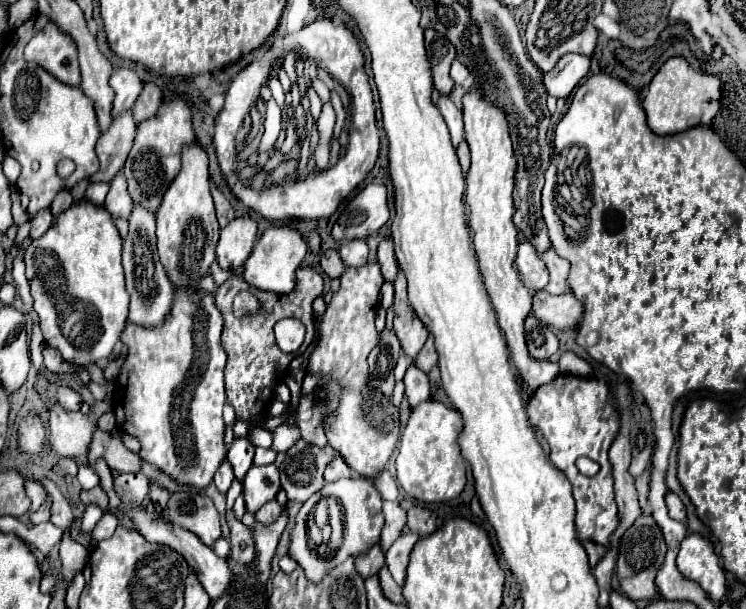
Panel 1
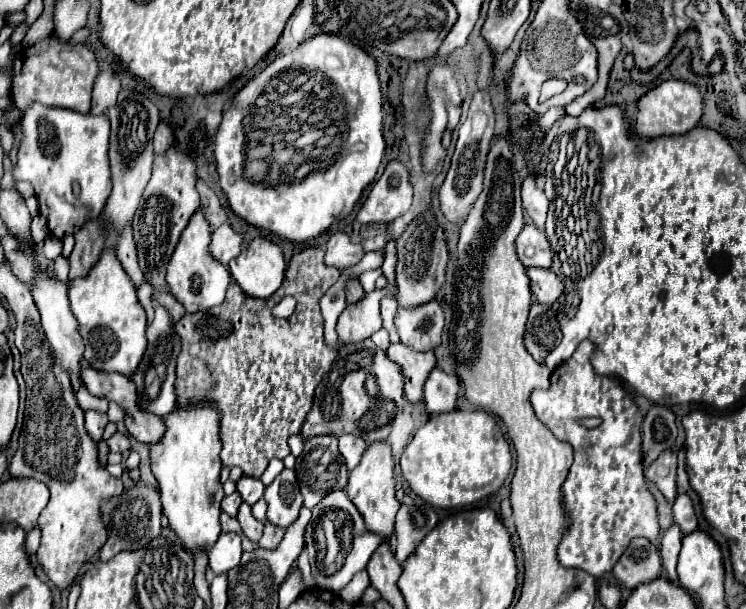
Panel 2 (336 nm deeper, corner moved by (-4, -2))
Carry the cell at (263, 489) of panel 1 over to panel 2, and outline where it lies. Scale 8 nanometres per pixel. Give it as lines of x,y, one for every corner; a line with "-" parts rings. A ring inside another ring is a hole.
284,469
264,491
268,503
268,521
276,527
290,527
300,513
302,493
292,469

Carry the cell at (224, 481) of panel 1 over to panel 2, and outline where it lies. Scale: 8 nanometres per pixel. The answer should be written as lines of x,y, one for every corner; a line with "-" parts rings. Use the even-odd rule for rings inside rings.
234,491
232,495
224,497
224,501
222,501
222,511
228,513
230,517
236,517
236,515
238,515
238,507
240,507
240,503
242,503
242,497
240,497
238,491

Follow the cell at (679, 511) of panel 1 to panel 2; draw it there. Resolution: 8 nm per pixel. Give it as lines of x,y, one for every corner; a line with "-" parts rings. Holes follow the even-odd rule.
680,493
672,505
672,511
674,511
674,523
680,527
680,531
684,535
692,533
696,529
696,515
694,515
694,507
692,507
692,501
688,495

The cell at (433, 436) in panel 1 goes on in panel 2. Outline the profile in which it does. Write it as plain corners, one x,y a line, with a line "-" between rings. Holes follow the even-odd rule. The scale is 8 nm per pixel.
456,409
452,413
432,415
428,423
414,433
414,439
402,453
400,465
402,465
404,479
408,481
410,489
418,497
422,497
426,503
432,503
434,507
456,509
456,507
466,507
474,501
480,501
502,487
504,479
512,469
512,451
510,451
510,441
504,437
492,413

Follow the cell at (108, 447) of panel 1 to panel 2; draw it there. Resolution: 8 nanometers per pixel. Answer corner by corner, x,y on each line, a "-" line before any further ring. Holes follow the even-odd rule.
116,431
116,433
114,433
110,439
108,439
108,447
110,447
110,451
112,451
112,453
114,453
114,451
118,451
118,453
128,451
128,447
130,447
128,435
124,435
124,433

